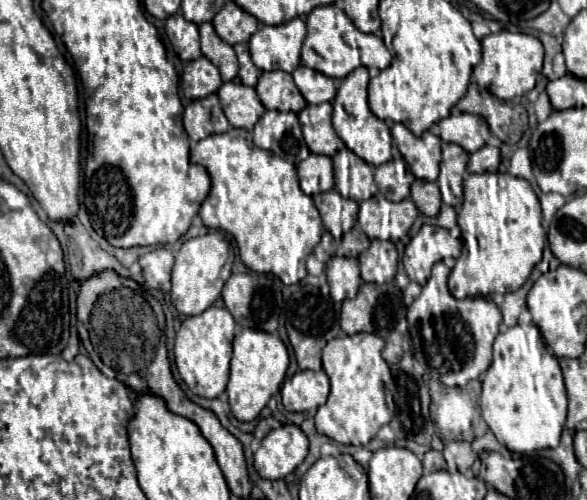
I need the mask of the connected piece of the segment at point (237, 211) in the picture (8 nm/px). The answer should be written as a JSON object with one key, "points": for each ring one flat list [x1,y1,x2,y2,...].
{"points":[[229,129,221,135,209,135,199,141,191,151,191,163,203,165,211,177,211,191,201,203,199,217,203,225,209,229,223,229,231,233,239,245,239,257,245,267,255,273,271,273,279,277,285,285,299,283,307,271,305,261,313,247,319,243,323,233,323,223,319,211,309,195,305,195,299,187,299,179,295,165,287,163,279,155,257,149,251,141,251,133,245,129]]}

